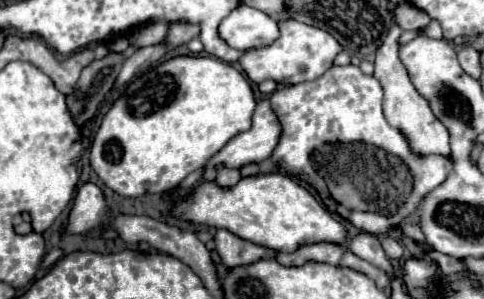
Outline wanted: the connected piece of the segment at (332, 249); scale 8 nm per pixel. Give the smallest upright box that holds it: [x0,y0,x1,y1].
[274,244,344,266]

